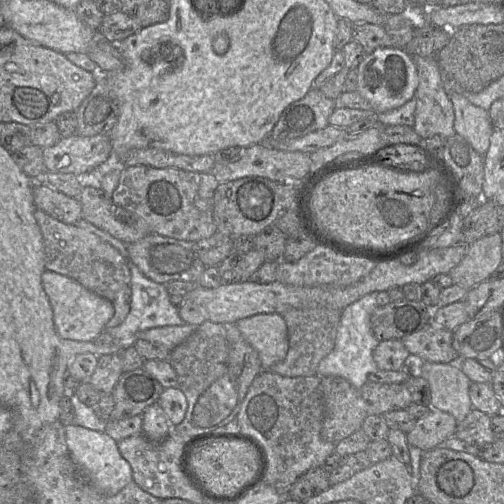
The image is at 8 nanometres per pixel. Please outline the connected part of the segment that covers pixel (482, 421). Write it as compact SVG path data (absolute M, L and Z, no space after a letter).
M472 409L458 423L454 437L480 449L490 445L495 440L491 429L491 417L477 409Z

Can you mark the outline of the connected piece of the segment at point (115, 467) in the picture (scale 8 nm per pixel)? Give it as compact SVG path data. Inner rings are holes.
M72 424L65 426L65 437L72 461L98 492L113 496L133 481L131 466L120 454L117 442L105 432Z

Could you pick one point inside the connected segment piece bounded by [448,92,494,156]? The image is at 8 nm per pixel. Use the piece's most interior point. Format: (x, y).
(473, 123)

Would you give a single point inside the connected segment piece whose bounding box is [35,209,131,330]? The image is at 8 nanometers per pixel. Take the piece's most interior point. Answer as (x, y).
(69, 250)

